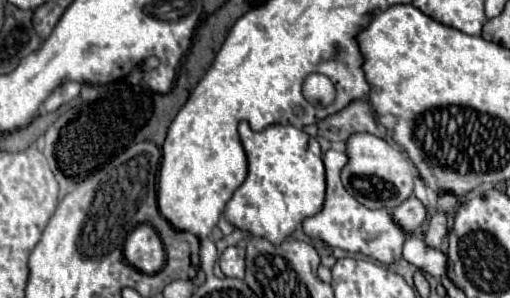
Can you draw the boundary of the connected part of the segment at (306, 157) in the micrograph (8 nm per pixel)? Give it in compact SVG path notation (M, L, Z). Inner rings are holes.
M243 120L239 122L239 136L249 162L249 176L227 202L225 216L239 230L281 244L293 234L303 218L321 210L321 202L325 200L321 146L307 132L291 124L271 124L261 132L253 132Z

